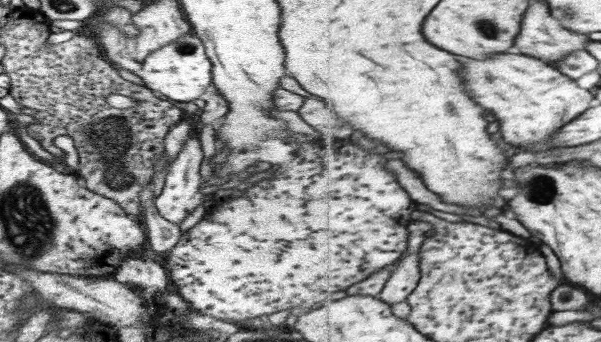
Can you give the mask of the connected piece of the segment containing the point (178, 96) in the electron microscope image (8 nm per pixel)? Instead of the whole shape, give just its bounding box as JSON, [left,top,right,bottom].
[138,32,211,103]

